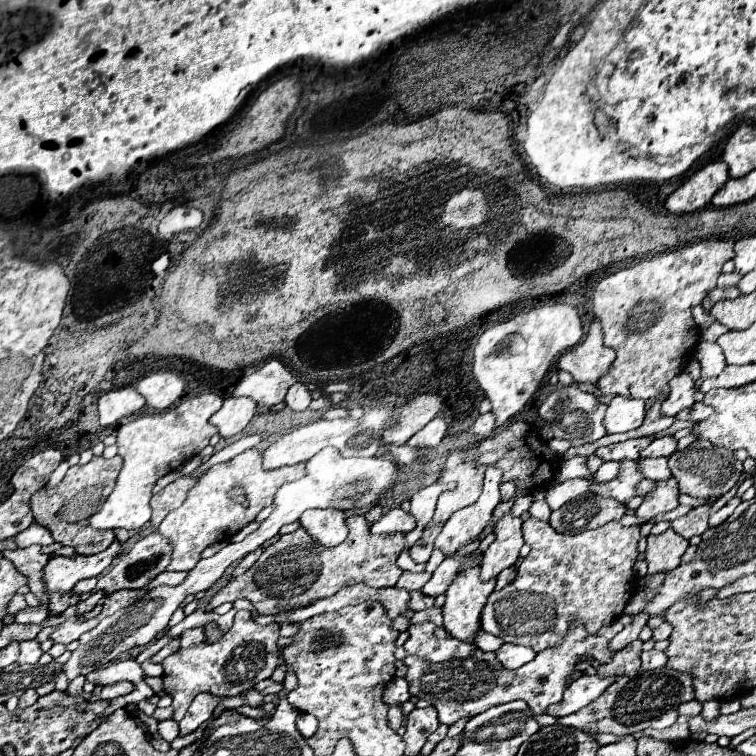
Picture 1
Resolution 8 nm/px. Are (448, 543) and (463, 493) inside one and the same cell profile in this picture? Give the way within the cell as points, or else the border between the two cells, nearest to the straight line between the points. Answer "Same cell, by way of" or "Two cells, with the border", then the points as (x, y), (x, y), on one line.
Two cells, with the border (434, 548), (435, 539), (442, 531), (445, 523), (451, 518), (451, 515), (459, 511), (459, 509), (464, 509), (477, 502), (483, 490), (485, 476)

